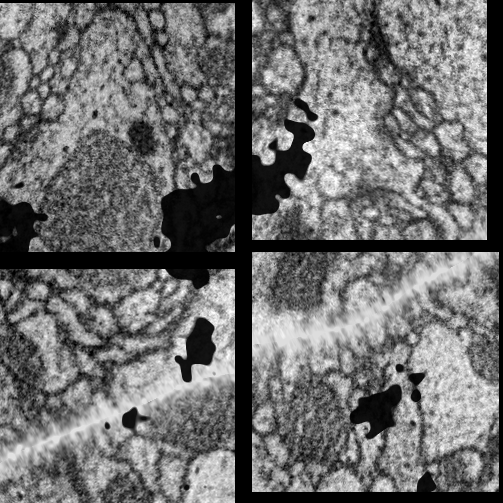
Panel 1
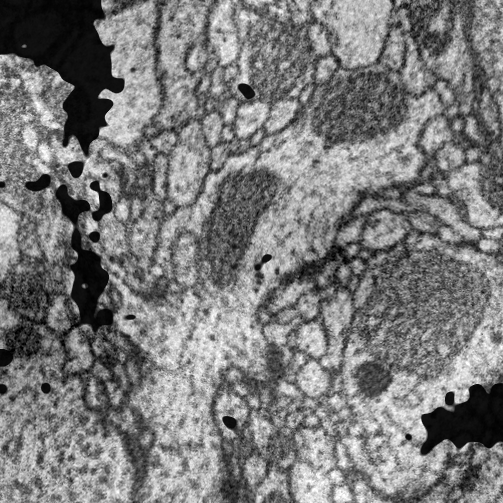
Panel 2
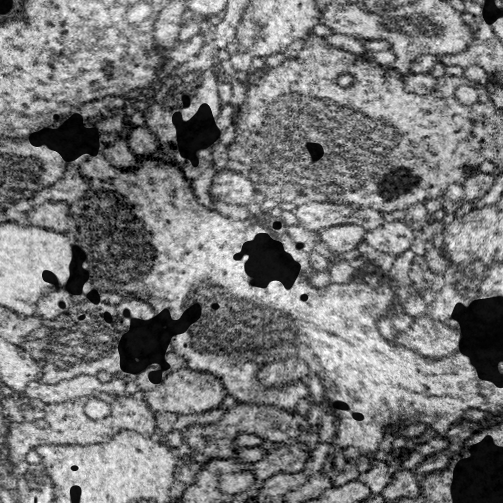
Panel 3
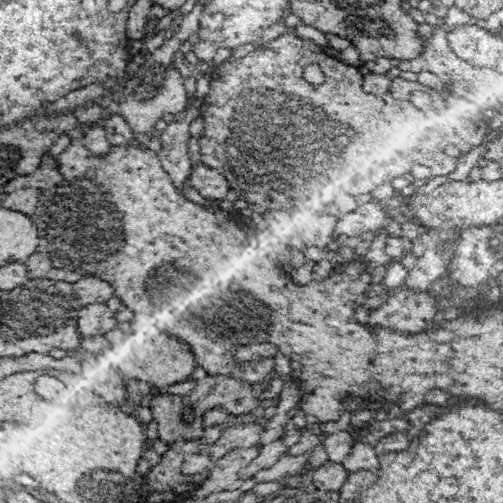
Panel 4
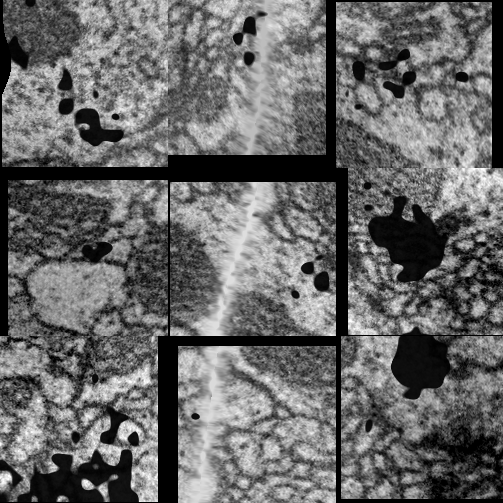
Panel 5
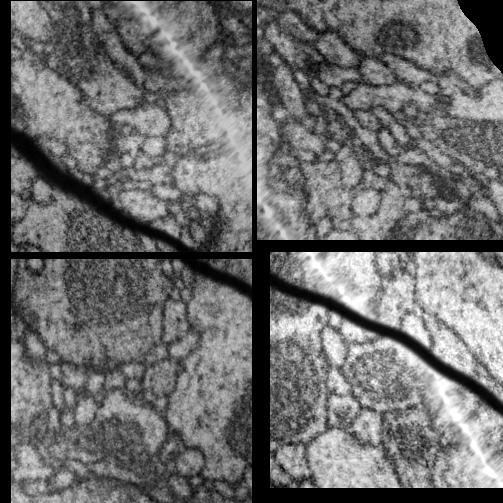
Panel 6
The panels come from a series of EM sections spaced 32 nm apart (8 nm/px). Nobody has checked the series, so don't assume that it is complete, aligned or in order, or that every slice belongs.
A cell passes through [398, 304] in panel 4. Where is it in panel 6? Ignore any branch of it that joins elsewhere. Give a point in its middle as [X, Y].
[199, 120]

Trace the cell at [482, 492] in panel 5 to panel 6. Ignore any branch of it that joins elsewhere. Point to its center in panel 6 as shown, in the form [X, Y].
[290, 22]

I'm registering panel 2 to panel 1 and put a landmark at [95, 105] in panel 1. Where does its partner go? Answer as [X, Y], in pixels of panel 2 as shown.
[430, 404]

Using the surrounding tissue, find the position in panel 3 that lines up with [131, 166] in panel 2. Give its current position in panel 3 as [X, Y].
[194, 451]

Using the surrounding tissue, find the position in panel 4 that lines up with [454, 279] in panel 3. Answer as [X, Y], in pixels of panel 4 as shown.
[432, 243]

